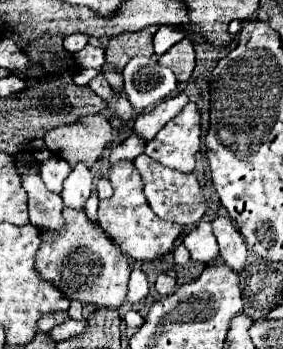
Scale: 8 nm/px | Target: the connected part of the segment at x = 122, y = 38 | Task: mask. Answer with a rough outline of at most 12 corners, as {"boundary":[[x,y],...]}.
{"boundary":[[157,25],[109,39],[105,63],[123,71],[133,57],[151,57]]}

